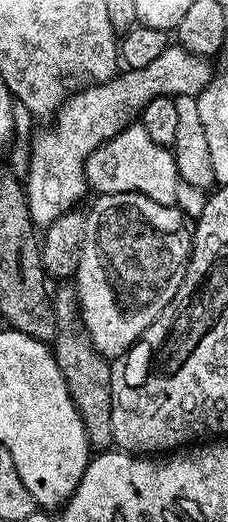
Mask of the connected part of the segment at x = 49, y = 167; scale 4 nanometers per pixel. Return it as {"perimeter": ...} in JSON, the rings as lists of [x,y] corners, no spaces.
{"perimeter":[[[169,45],[156,61],[143,68],[126,69],[105,83],[90,85],[71,94],[58,108],[47,131],[33,136],[30,168],[24,174],[28,209],[34,226],[44,229],[56,217],[75,210],[88,192],[86,159],[113,135],[119,135],[156,97],[193,95],[197,97],[210,84],[212,63],[209,58],[188,53],[177,45]]]}

